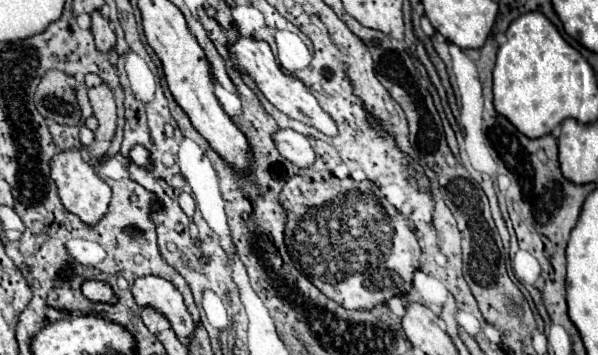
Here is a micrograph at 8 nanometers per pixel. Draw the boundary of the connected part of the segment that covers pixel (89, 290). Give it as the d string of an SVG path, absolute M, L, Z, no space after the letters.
M84 280L82 282L82 296L90 302L104 302L104 304L116 304L118 296L112 290L110 284L102 280Z

